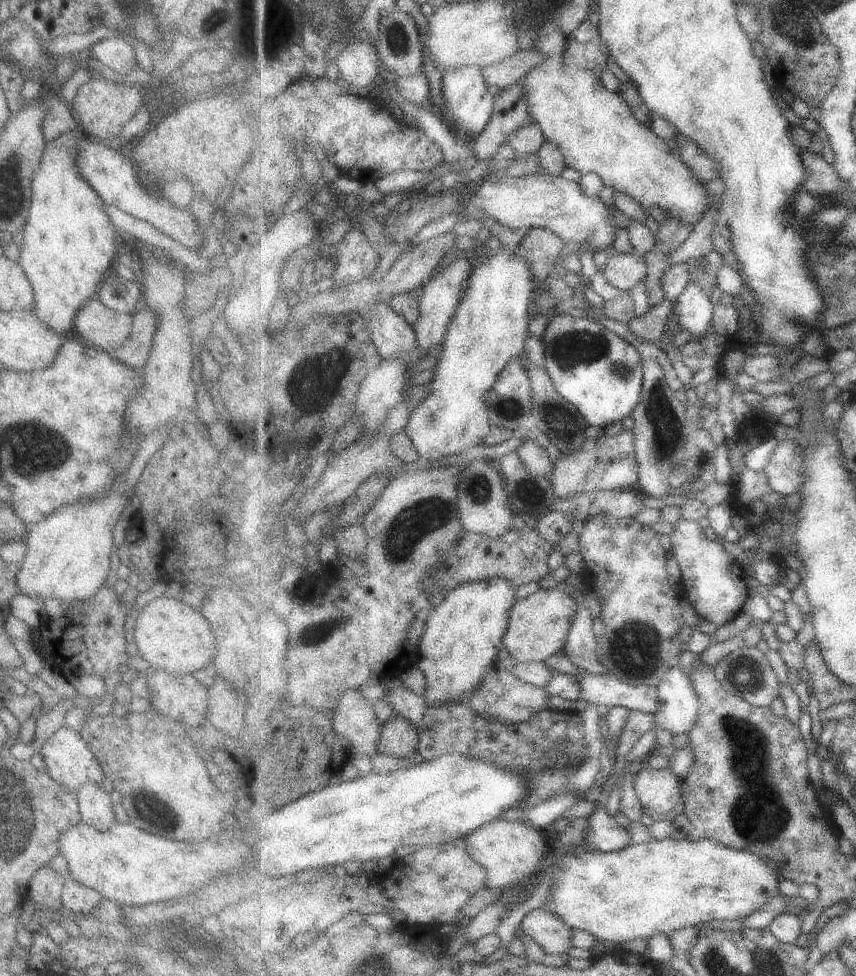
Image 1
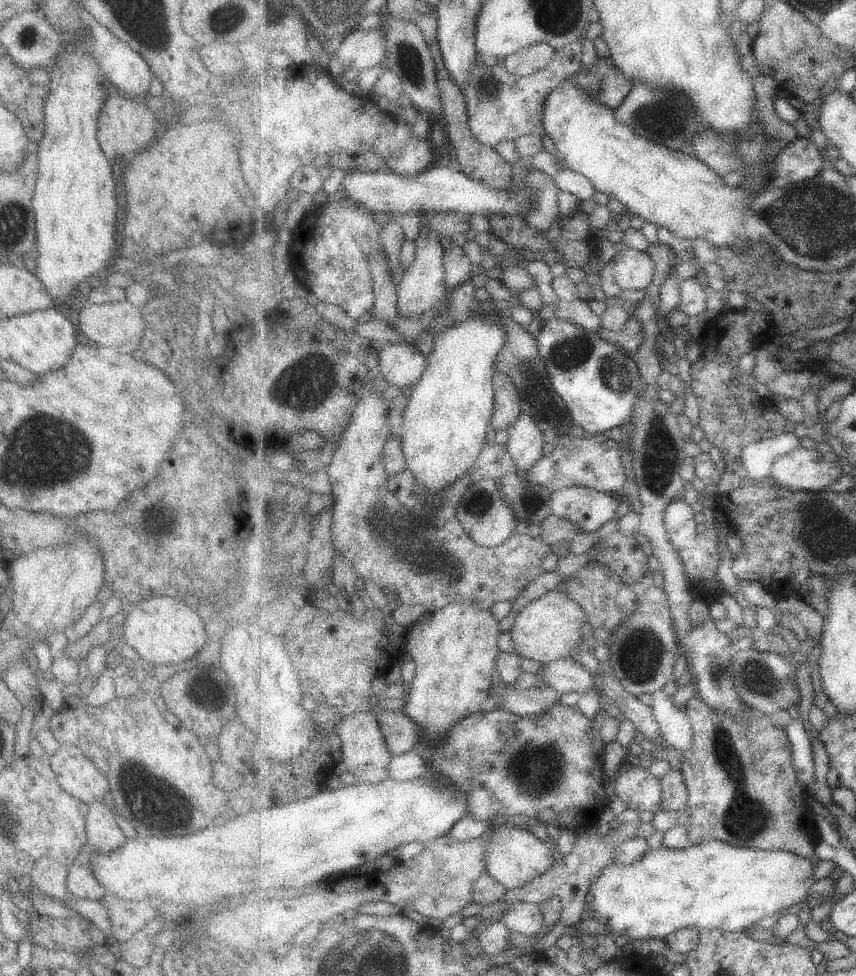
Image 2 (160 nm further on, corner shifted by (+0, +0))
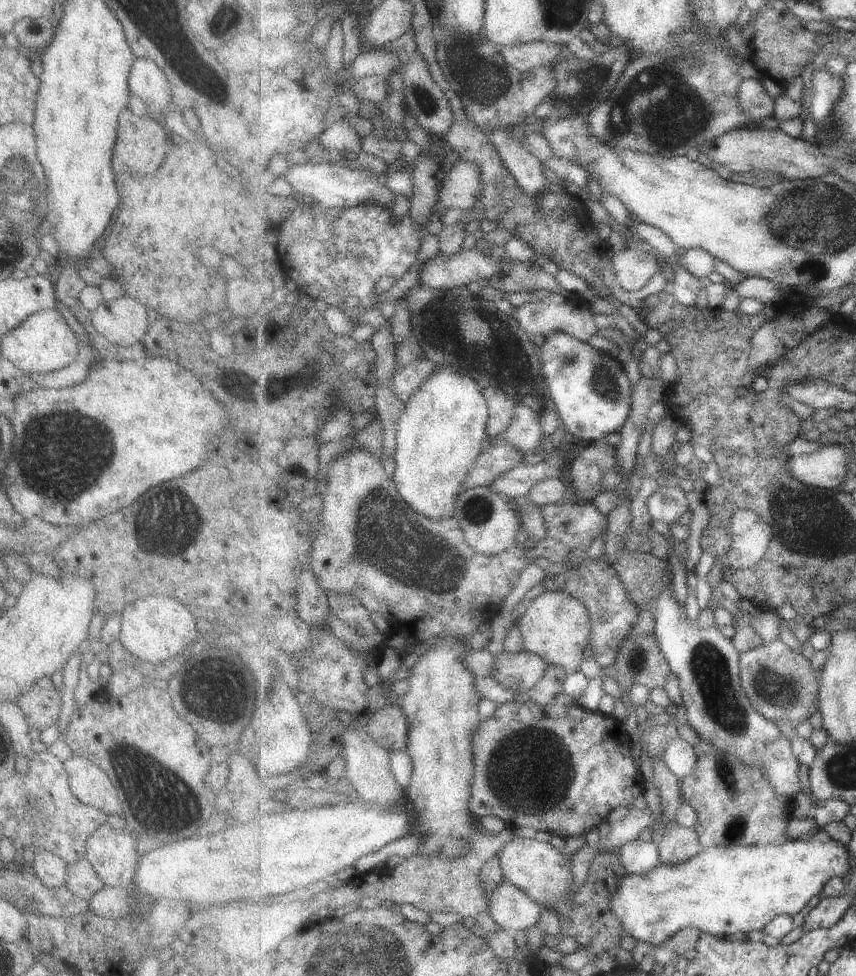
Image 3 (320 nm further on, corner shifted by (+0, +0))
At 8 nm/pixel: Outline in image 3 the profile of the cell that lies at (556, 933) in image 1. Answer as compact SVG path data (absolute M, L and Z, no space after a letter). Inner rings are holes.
M507 878L490 892L489 915L506 931L529 929L537 924L544 910L541 903L535 902L523 889Z

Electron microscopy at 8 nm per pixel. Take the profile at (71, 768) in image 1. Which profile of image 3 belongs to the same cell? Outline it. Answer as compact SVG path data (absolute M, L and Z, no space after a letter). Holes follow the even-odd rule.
M75 754L62 762L68 774L68 787L71 794L84 805L99 809L105 814L119 812L119 800L109 778L91 762Z

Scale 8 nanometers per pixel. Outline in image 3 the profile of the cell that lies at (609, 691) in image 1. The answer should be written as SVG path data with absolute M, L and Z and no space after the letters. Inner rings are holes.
M509 650L496 655L496 665L491 678L516 693L532 694L536 684L542 680L549 663L538 654L529 651L518 653Z

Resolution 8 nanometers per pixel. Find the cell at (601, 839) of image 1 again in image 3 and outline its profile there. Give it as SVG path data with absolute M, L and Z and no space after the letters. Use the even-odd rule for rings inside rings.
M637 838L633 842L623 844L619 851L623 868L626 868L631 875L647 873L661 863L656 839L642 841Z

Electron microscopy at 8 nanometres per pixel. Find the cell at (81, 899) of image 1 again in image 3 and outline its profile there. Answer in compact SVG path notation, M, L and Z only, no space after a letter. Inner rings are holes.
M84 858L66 865L64 885L73 896L82 898L83 900L87 900L92 894L95 894L97 890L103 888L101 879Z

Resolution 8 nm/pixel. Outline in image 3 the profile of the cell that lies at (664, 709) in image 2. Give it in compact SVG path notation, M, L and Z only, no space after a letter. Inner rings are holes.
M679 737L668 739L663 758L667 767L682 780L695 772L698 767L694 747Z

